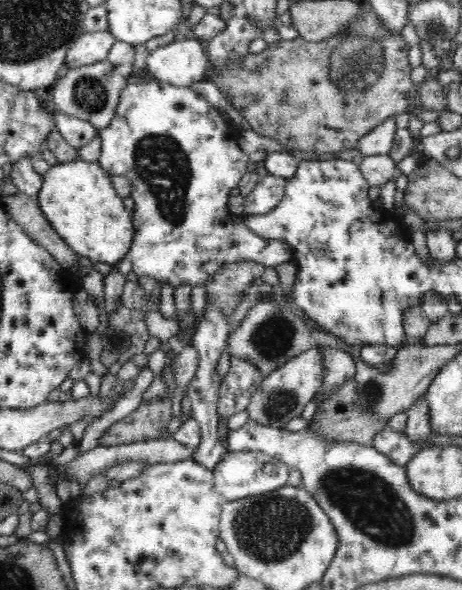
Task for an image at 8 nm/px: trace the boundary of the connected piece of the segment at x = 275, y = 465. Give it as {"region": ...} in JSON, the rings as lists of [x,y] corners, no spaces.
{"region":[[[259,451],[228,452],[212,471],[216,491],[227,501],[283,488],[289,480],[290,469],[278,459]]]}

